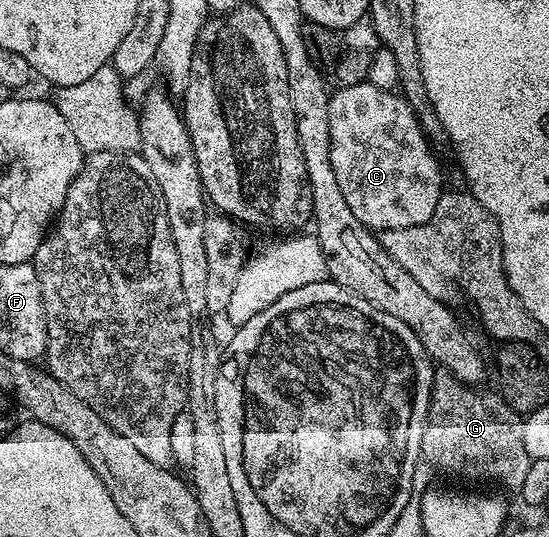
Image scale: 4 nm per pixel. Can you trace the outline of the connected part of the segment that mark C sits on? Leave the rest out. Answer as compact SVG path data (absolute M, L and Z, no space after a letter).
M370 82L337 88L329 98L329 117L331 170L335 170L335 182L339 190L343 190L343 198L347 198L347 206L351 206L351 214L355 214L365 228L380 234L426 224L437 215L437 203L443 191L441 164L429 145L430 137L421 127L420 115L404 96Z

